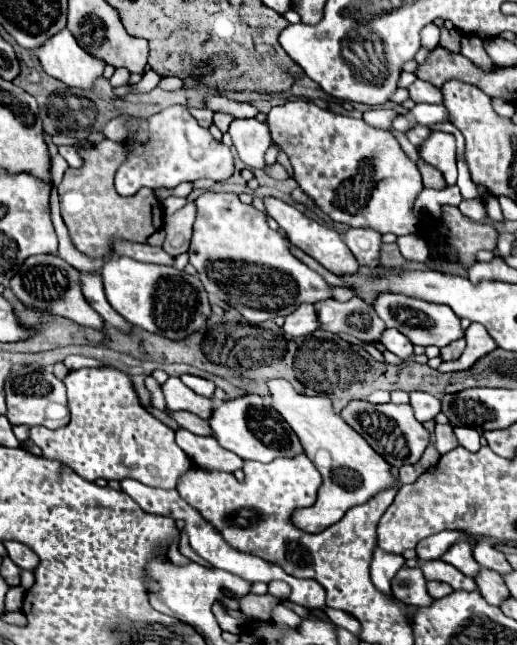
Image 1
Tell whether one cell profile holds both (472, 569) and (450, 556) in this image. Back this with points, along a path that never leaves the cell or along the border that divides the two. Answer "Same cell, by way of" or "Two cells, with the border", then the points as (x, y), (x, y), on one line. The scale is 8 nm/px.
Same cell, by way of (462, 561)

